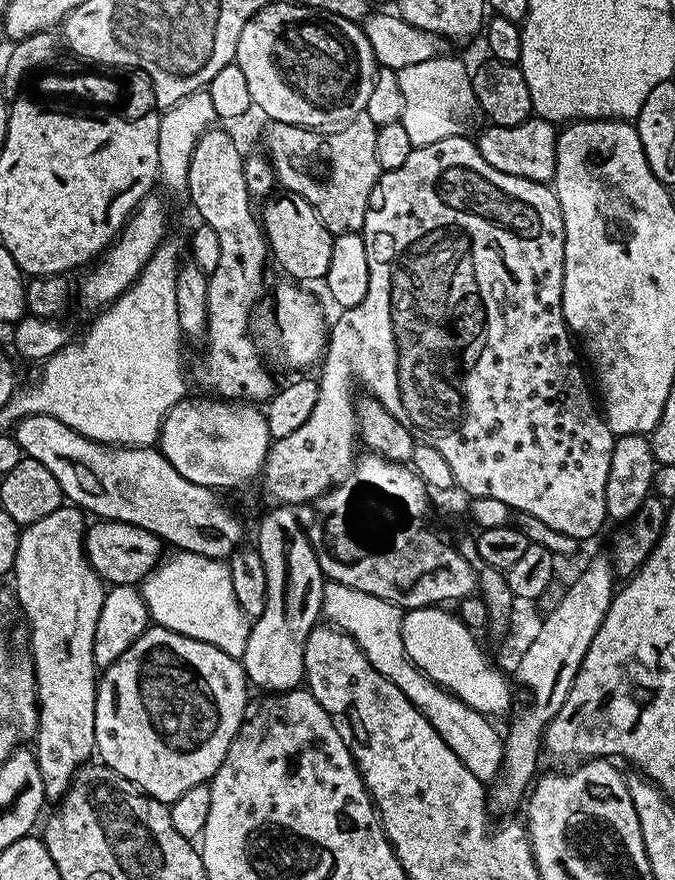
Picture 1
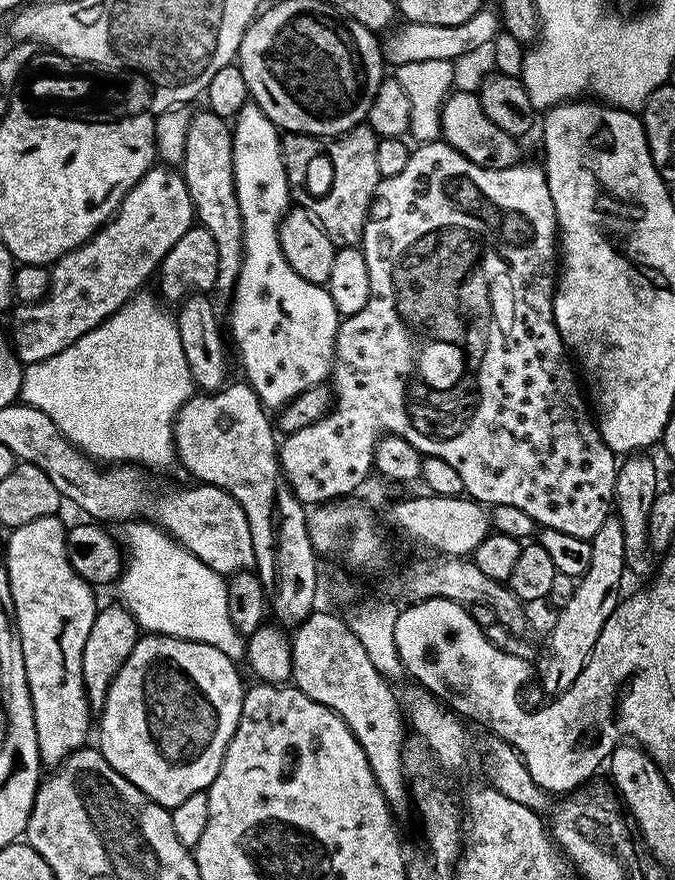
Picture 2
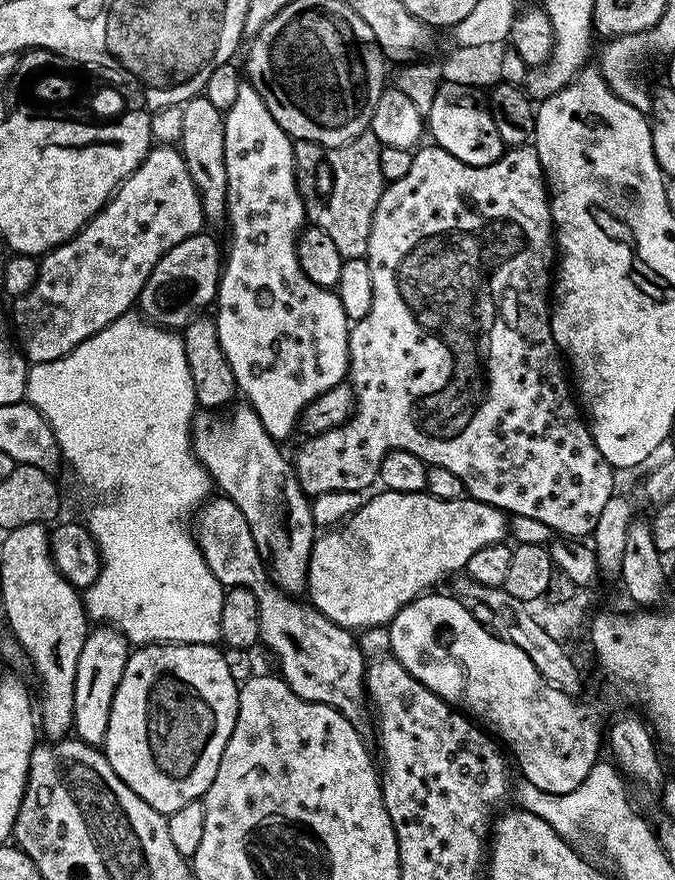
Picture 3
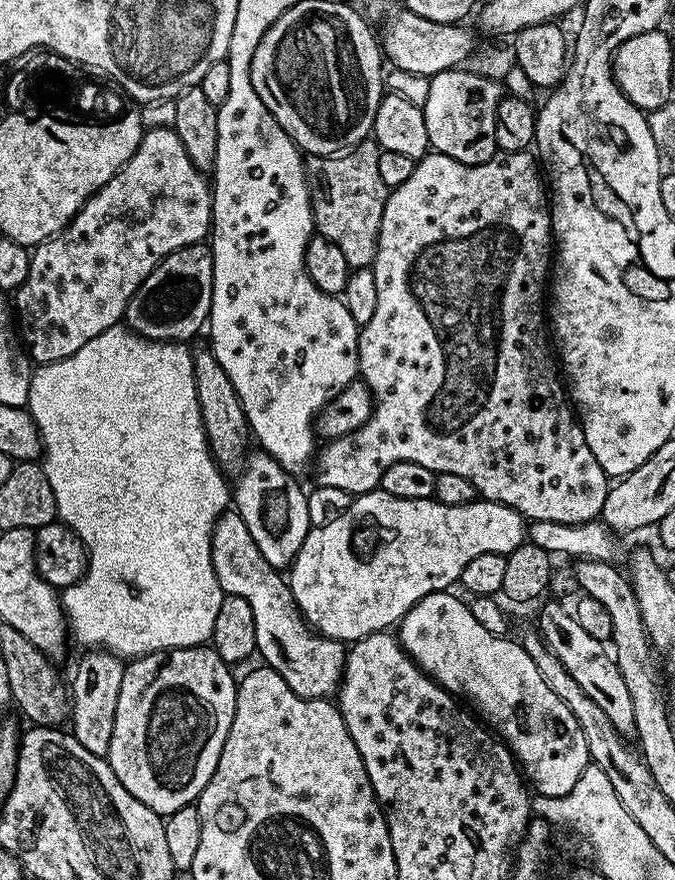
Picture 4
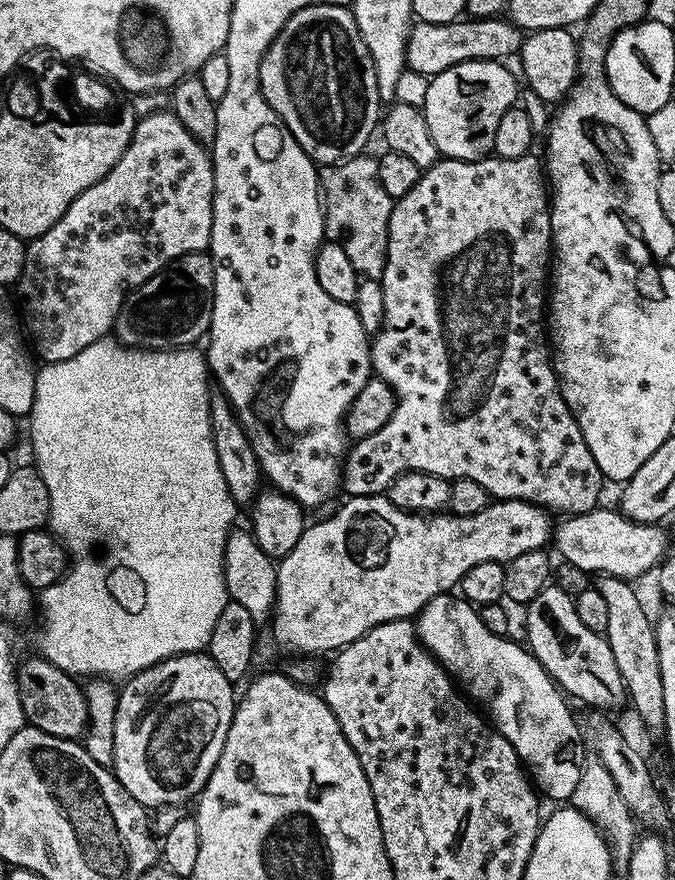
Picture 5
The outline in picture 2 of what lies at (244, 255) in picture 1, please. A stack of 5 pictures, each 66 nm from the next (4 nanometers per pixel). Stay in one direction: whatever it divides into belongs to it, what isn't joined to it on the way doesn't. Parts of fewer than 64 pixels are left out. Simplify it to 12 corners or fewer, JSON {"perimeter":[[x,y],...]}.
{"perimeter":[[195,113],[182,175],[196,220],[218,242],[216,288],[244,261],[232,128]]}

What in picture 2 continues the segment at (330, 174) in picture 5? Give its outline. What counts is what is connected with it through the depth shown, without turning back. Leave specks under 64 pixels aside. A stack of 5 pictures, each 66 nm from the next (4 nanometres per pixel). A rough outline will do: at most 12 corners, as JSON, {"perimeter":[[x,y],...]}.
{"perimeter":[[367,123],[329,139],[332,185],[302,192],[337,248],[364,239],[381,182]]}

